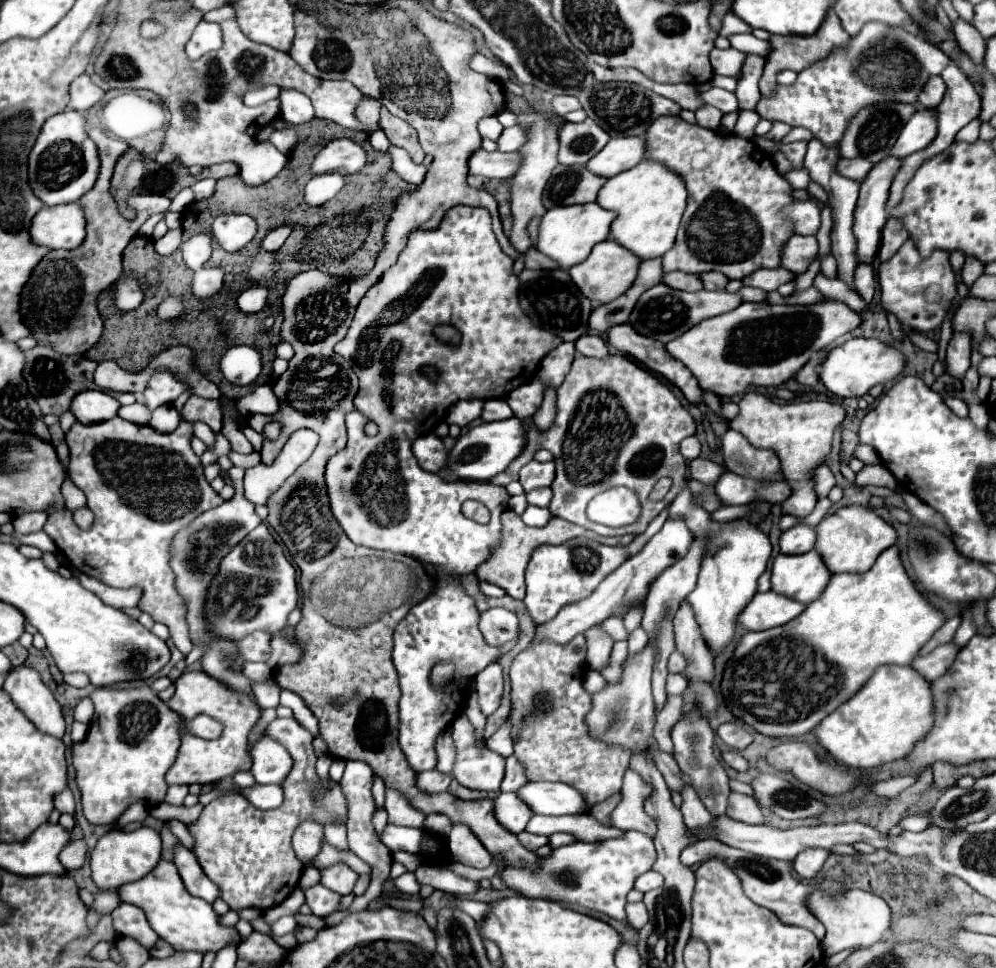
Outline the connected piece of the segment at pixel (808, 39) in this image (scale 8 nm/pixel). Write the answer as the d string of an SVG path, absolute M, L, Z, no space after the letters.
M830 10L830 14L826 16L826 22L822 22L820 30L818 30L816 34L812 34L812 36L772 36L772 38L770 38L772 50L770 50L768 58L766 58L764 74L762 74L762 78L760 78L760 92L762 92L762 96L774 94L778 72L782 72L782 70L800 72L800 70L804 70L804 68L812 66L814 62L828 58L830 52L834 52L836 48L844 48L848 42L850 42L850 36L848 36L846 30L842 28L840 18L836 16L834 10Z

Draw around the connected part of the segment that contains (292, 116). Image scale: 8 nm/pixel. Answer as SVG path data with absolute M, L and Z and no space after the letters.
M282 88L282 118L288 122L288 126L296 126L302 122L310 122L314 118L314 108L306 96L302 96L298 90Z

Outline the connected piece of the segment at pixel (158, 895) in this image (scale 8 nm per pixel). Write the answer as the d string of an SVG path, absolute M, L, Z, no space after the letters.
M160 860L158 866L146 874L138 882L130 882L118 888L122 902L140 906L146 912L146 918L154 932L162 940L166 940L174 950L194 950L194 952L218 952L228 944L238 944L240 934L236 926L220 924L220 916L214 912L212 904L204 902L202 898L194 898L184 890L184 884L178 876L178 870L172 862Z

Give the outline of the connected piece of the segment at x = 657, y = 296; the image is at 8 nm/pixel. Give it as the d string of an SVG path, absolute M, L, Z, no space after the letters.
M656 284L650 290L646 290L638 304L634 306L632 314L630 314L630 324L644 336L656 338L664 344L672 342L674 338L682 336L684 332L688 332L692 326L700 324L706 318L712 318L720 312L728 312L732 308L736 308L742 300L738 298L738 294L728 294L724 290L698 290L698 292L682 292L682 290L674 290L666 284Z

